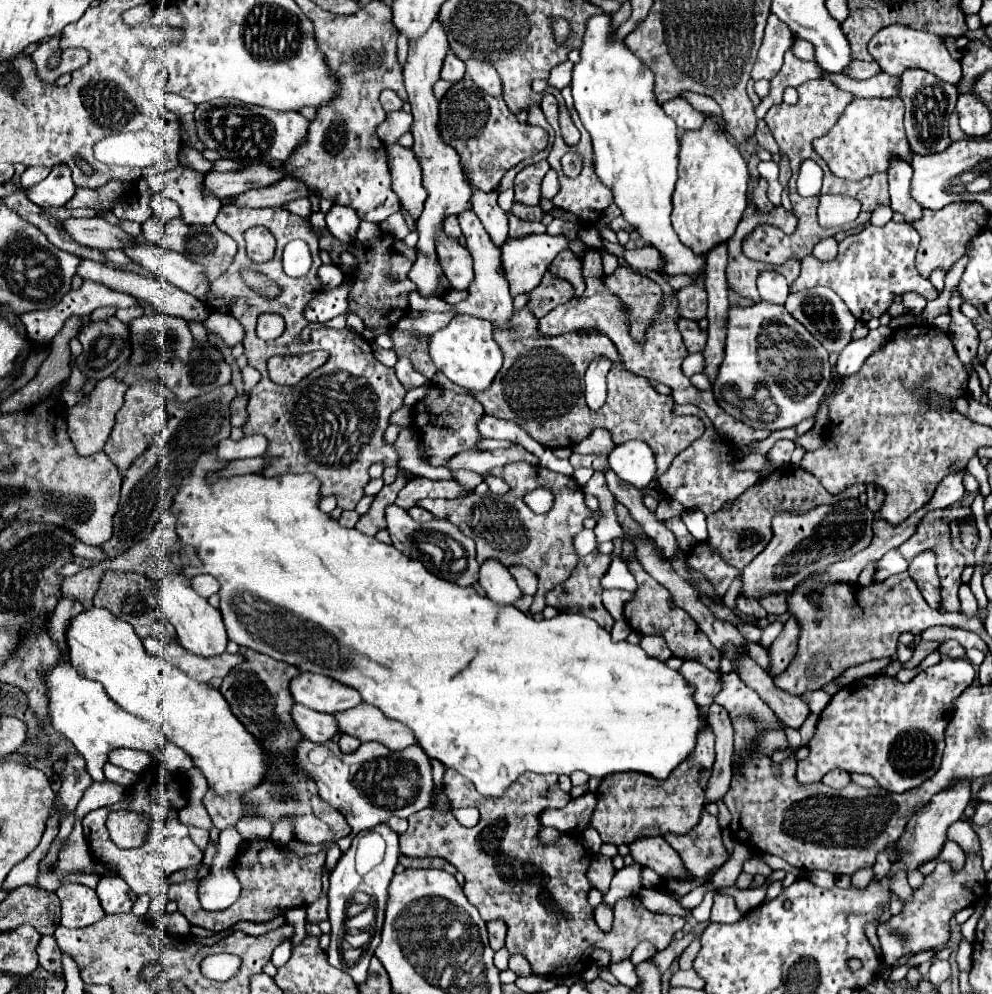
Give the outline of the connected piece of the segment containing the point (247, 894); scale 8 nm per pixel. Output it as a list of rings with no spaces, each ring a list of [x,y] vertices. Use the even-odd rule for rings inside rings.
[[[251,840],[243,844],[241,854],[237,856],[233,870],[239,878],[241,894],[235,904],[231,904],[227,910],[209,912],[201,908],[197,890],[199,880],[189,880],[181,884],[171,884],[169,900],[175,900],[179,906],[179,912],[197,926],[203,926],[213,932],[227,932],[241,920],[249,920],[255,924],[265,924],[283,912],[291,908],[303,908],[319,898],[321,890],[321,870],[325,864],[325,854],[313,854],[313,856],[297,856],[289,850],[285,850],[281,844],[275,844],[271,840]]]

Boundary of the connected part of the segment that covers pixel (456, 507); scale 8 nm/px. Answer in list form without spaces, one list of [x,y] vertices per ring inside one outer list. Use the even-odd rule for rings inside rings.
[[[513,462],[501,468],[489,470],[491,476],[503,478],[511,486],[511,496],[495,496],[487,494],[471,494],[465,498],[427,498],[419,502],[421,508],[429,510],[435,518],[445,518],[459,526],[467,536],[477,542],[477,560],[483,562],[487,558],[499,560],[503,566],[525,564],[539,576],[539,590],[535,592],[535,600],[529,608],[529,614],[539,614],[545,608],[545,594],[557,584],[565,582],[579,558],[571,558],[571,538],[583,530],[585,518],[599,520],[599,512],[593,512],[583,502],[581,486],[563,474],[551,472],[541,466],[531,466],[527,462]],[[537,488],[547,488],[553,492],[555,500],[549,512],[535,514],[525,502],[523,494],[529,494]]]

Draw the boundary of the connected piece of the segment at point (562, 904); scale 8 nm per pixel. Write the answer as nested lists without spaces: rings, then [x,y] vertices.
[[[445,770],[445,792],[451,800],[453,808],[477,808],[481,818],[479,824],[473,828],[467,828],[459,824],[459,820],[451,812],[435,812],[433,806],[415,812],[409,818],[409,828],[407,834],[403,832],[399,836],[399,846],[401,854],[415,856],[415,858],[425,858],[425,856],[441,856],[449,860],[463,876],[465,876],[465,894],[467,900],[477,906],[481,918],[485,922],[501,918],[507,924],[507,950],[509,954],[523,954],[531,968],[533,974],[537,976],[551,976],[551,978],[561,978],[565,974],[581,974],[587,970],[587,964],[591,964],[591,954],[593,950],[607,950],[611,952],[611,962],[621,962],[631,956],[631,952],[637,948],[641,942],[651,942],[657,950],[663,950],[669,946],[673,934],[685,926],[685,918],[681,916],[667,916],[667,914],[653,914],[649,912],[639,898],[625,898],[617,900],[614,906],[614,922],[611,932],[603,932],[595,918],[593,918],[593,908],[587,902],[587,892],[589,892],[589,882],[587,882],[586,872],[590,862],[593,861],[594,854],[585,850],[581,842],[577,842],[573,836],[563,834],[555,844],[543,846],[537,840],[537,830],[539,830],[539,812],[545,808],[563,808],[569,800],[567,792],[563,792],[557,784],[557,776],[543,776],[535,772],[525,772],[507,788],[507,792],[499,798],[487,798],[479,796],[475,786],[465,778],[459,776],[457,772]]]

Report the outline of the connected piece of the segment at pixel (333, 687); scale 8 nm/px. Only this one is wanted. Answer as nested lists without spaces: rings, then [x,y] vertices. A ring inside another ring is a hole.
[[[301,672],[291,680],[291,694],[295,702],[327,714],[349,710],[355,704],[361,704],[359,692],[313,672]]]

